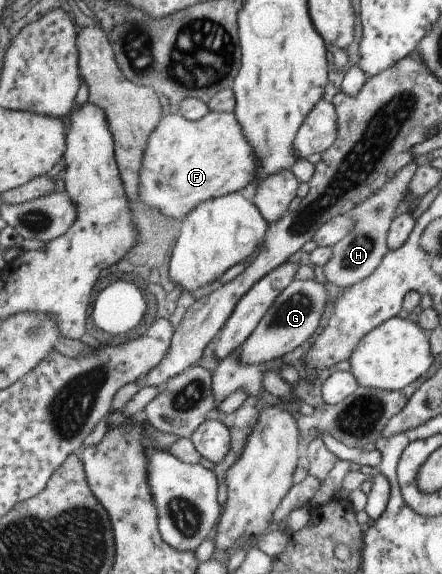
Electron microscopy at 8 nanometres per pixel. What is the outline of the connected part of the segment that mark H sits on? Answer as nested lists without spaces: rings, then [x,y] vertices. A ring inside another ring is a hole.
[[[412,161],[386,187],[374,193],[370,199],[364,201],[350,212],[357,220],[357,223],[354,230],[344,240],[332,247],[333,259],[322,268],[328,281],[340,286],[340,288],[350,288],[374,274],[374,271],[380,266],[381,260],[389,251],[387,238],[394,220],[394,214],[396,214],[396,208],[404,200],[409,184],[416,176],[418,169],[418,164]]]

